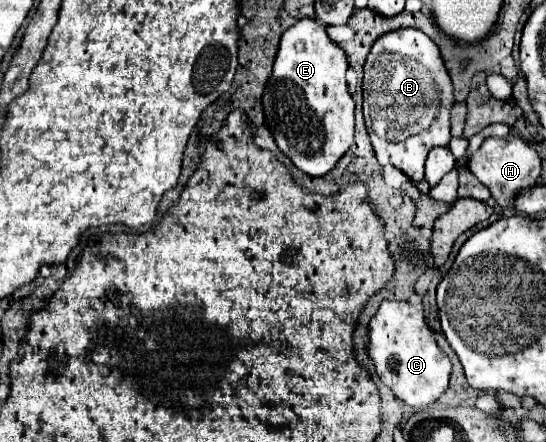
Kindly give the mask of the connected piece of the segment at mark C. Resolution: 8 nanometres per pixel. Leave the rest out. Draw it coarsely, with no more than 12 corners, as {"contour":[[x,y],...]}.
{"contour":[[384,300],[368,354],[398,400],[428,408],[452,362],[422,304]]}

